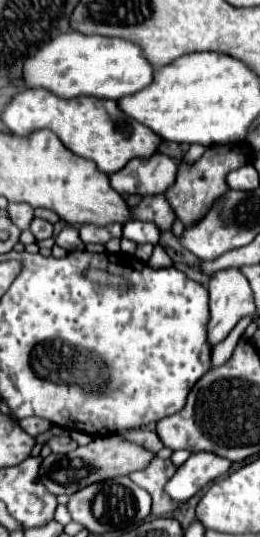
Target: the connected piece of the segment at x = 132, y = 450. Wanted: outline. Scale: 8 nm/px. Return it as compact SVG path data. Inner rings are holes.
M107 435L107 437L95 437L89 445L77 447L75 451L65 453L65 455L51 453L47 459L43 459L39 473L41 473L41 481L45 483L45 487L53 491L55 495L63 495L63 493L73 495L91 483L99 483L99 481L113 479L113 477L123 477L133 471L141 471L153 461L153 457L155 457L153 451L137 443L131 443L123 439L121 435Z

